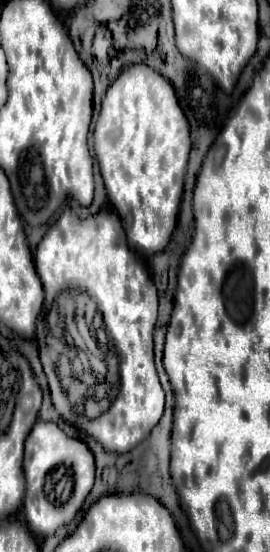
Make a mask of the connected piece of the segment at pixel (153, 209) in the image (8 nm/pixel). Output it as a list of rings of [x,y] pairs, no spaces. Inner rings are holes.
[[[136,63],[112,81],[94,129],[94,151],[108,199],[120,213],[132,249],[158,253],[168,245],[182,199],[190,145],[188,119],[166,77]]]

